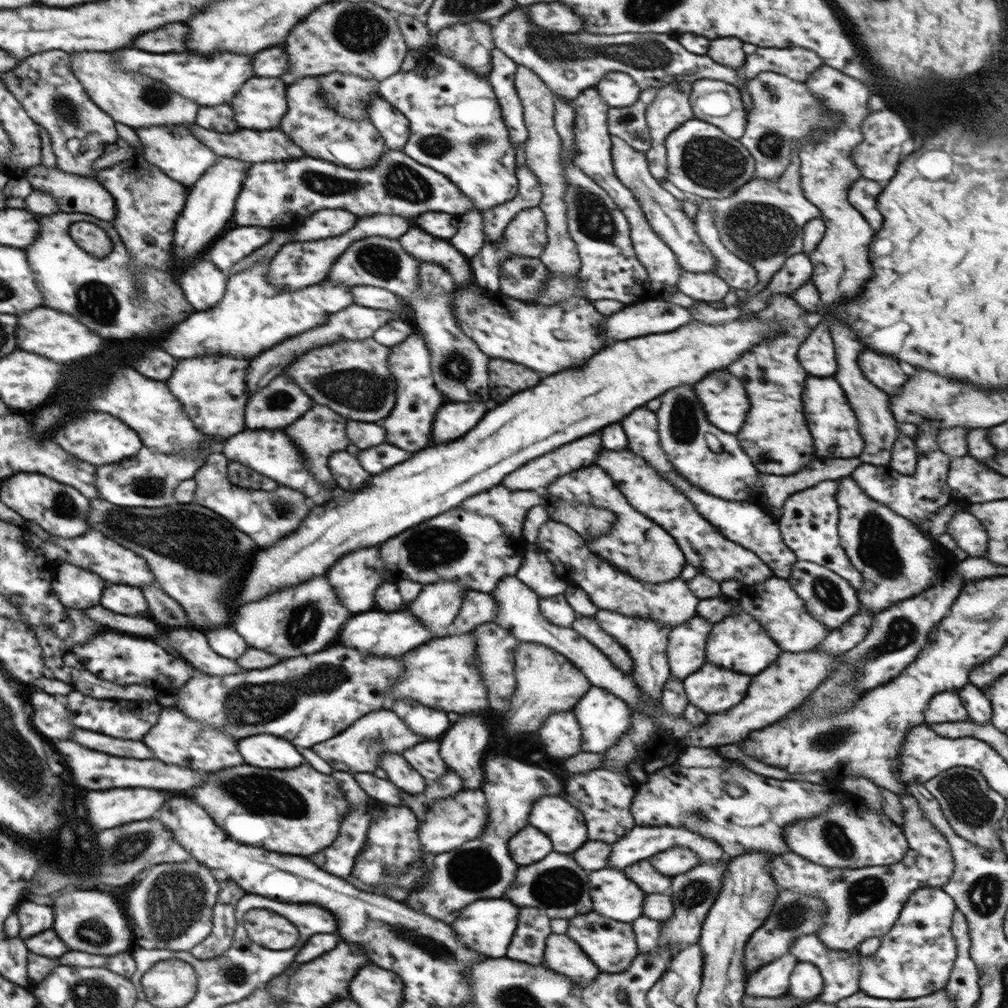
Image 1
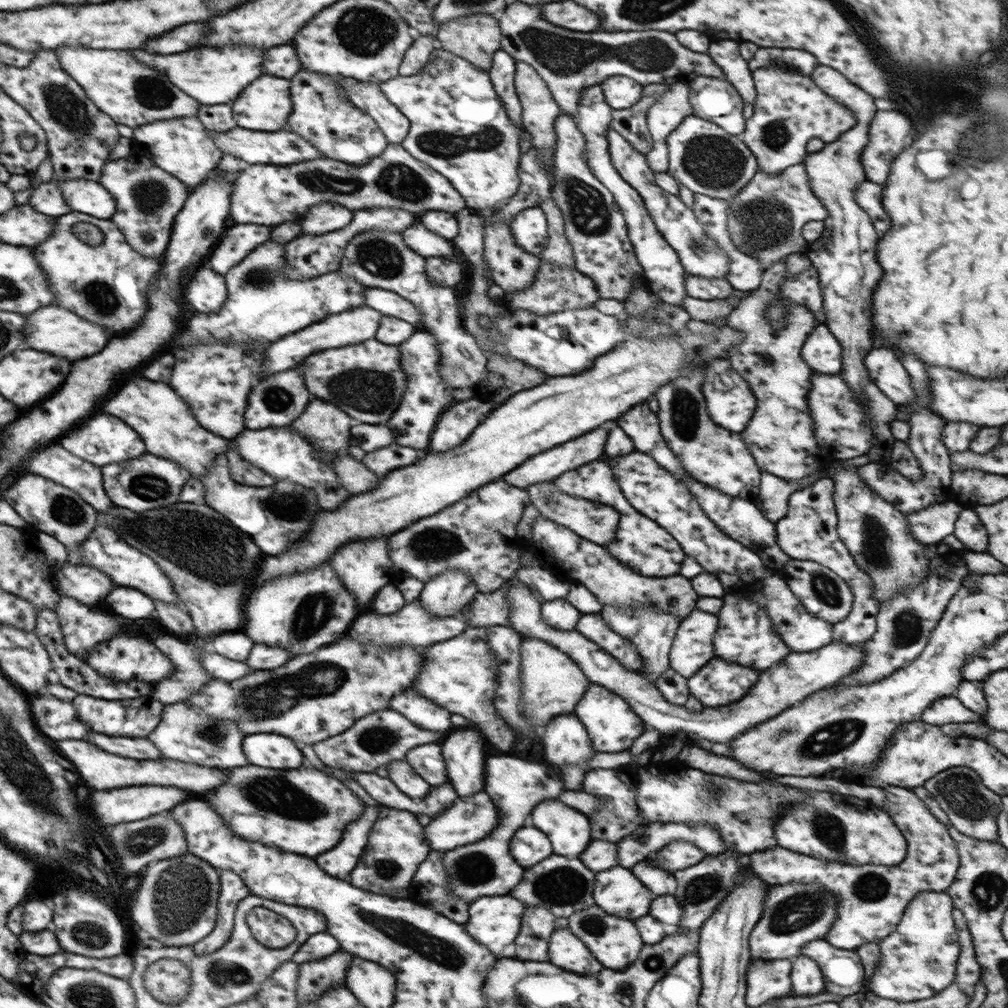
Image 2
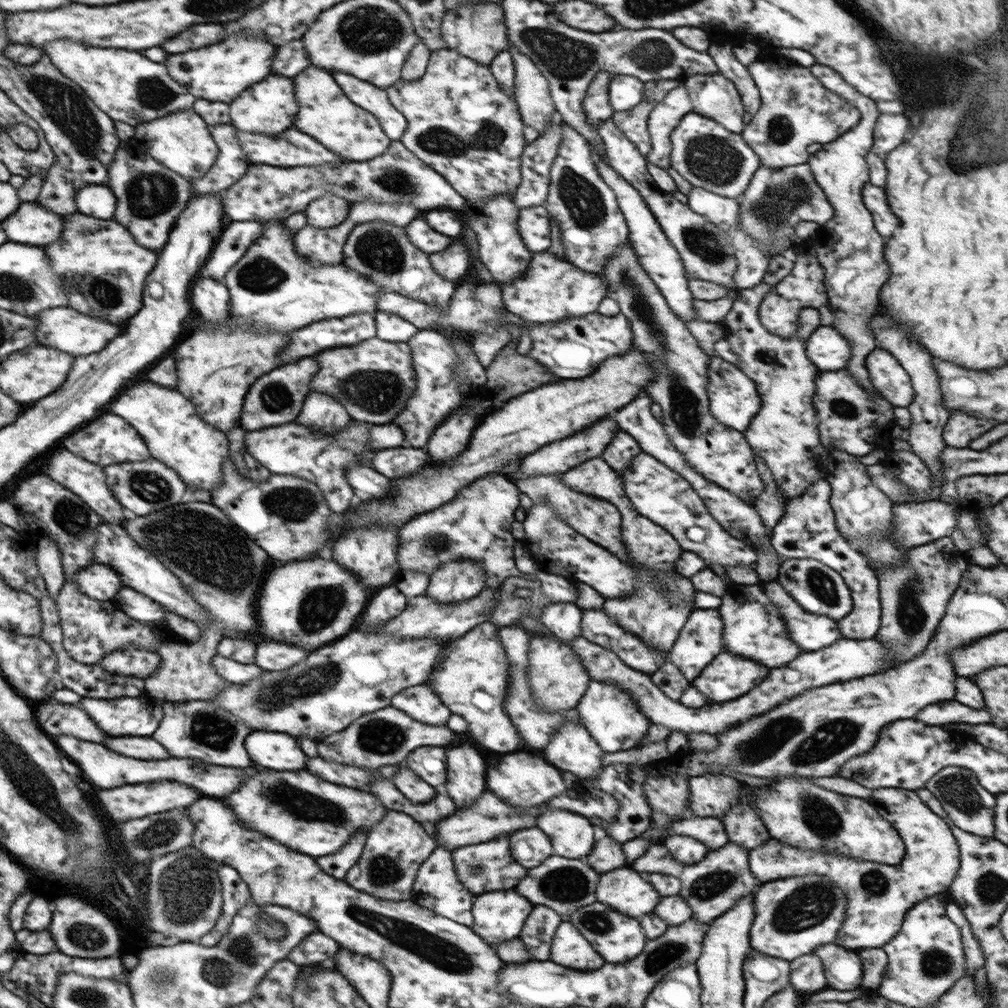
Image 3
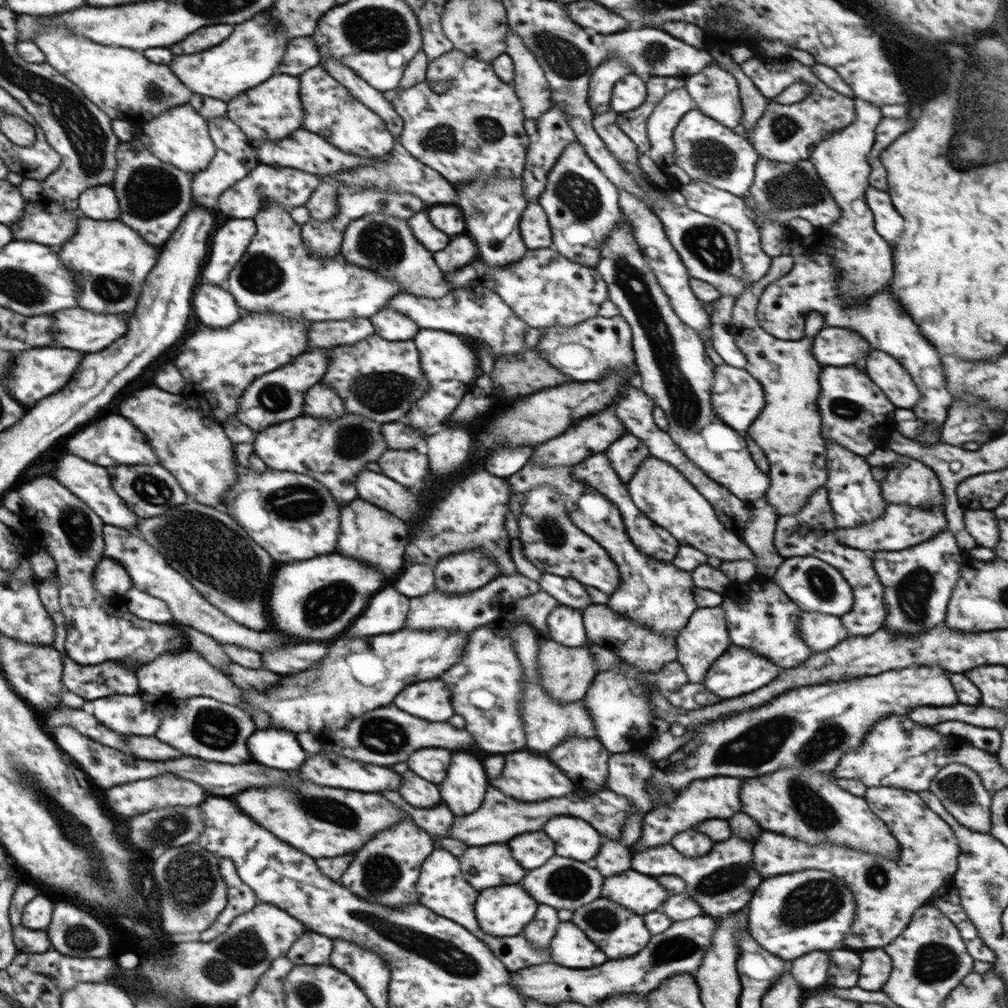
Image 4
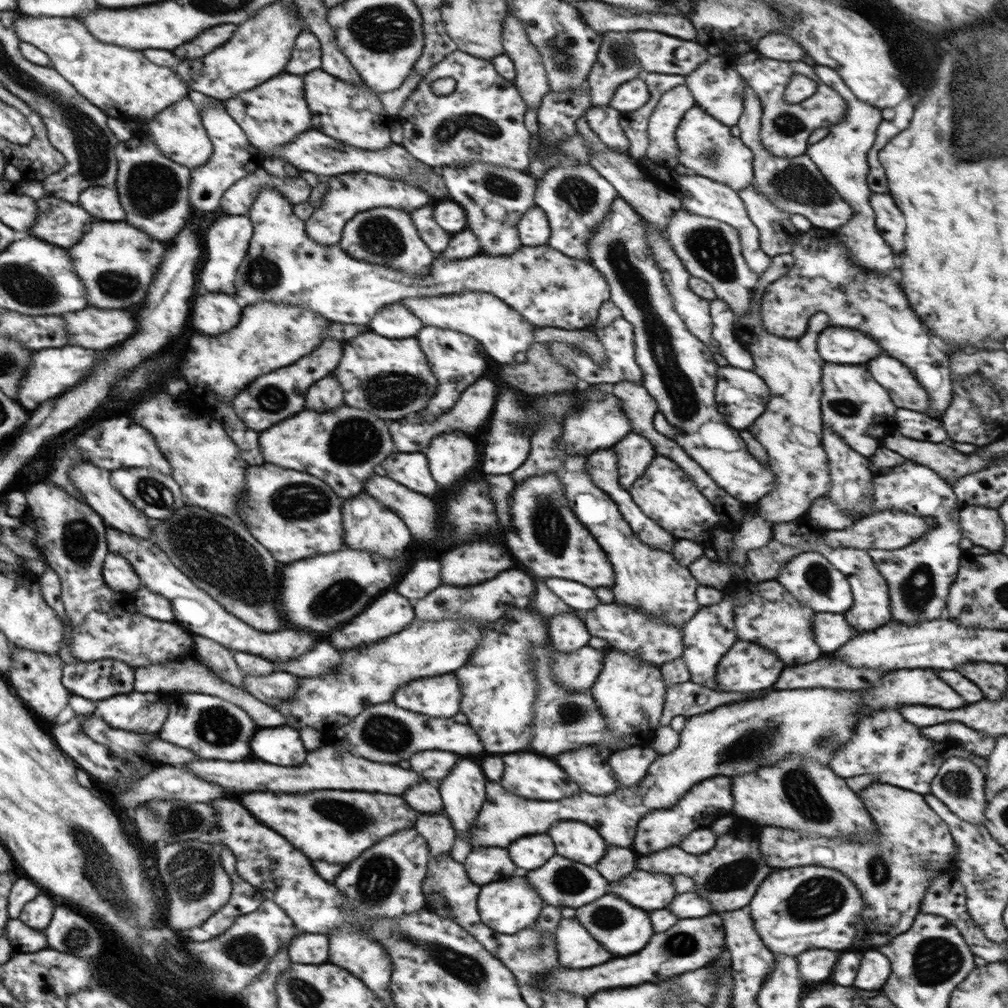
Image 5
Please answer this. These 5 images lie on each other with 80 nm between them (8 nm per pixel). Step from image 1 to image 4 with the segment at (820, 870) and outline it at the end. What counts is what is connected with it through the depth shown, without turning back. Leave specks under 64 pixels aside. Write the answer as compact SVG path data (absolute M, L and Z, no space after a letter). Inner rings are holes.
M872 786L867 787L864 798L871 811L886 823L890 832L897 838L900 849L897 860L890 860L872 852L862 852L829 842L808 844L769 830L763 830L753 843L753 867L763 879L814 868L830 872L835 878L844 881L856 899L856 918L850 926L850 932L843 938L843 946L855 951L882 949L902 934L916 910L920 909L920 906L924 906L941 886L952 880L957 871L960 852L956 835L952 832L950 825L928 808L919 793L889 786Z

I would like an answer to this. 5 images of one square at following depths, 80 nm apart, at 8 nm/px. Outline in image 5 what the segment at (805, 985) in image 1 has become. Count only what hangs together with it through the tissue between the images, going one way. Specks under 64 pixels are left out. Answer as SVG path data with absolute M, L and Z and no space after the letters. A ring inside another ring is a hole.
M812 948L796 957L798 972L803 982L827 982L840 951Z

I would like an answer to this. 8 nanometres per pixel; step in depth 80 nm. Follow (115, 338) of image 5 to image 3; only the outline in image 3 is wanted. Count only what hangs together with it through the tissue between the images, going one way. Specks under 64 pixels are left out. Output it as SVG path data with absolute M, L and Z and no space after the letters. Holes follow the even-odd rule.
M52 308L52 310L44 310L44 314L38 314L38 316L38 326L35 330L38 344L56 348L60 352L68 352L72 356L88 356L92 352L100 352L112 338L116 338L120 334L118 326L104 322L104 320L90 318L90 316L70 310L70 308Z

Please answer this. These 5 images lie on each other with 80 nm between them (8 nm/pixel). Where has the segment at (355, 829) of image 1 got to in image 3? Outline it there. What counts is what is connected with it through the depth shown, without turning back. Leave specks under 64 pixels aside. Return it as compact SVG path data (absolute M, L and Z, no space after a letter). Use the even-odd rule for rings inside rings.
M358 829L346 844L334 854L316 858L316 862L326 874L337 879L344 879L346 873L357 863L367 841L366 831Z

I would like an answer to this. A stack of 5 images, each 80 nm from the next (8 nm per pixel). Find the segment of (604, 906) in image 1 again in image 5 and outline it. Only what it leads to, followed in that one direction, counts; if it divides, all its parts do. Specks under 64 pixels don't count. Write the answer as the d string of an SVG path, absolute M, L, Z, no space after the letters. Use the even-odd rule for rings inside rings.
M638 868L622 880L609 883L608 893L620 896L628 905L648 913L667 909L678 895L671 874L648 874Z

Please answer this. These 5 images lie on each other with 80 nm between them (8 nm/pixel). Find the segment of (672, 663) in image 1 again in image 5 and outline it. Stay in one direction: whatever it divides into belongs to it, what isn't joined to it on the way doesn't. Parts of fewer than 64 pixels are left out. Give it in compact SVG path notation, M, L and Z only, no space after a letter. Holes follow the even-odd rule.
M724 591L724 597L720 602L700 607L682 629L684 648L681 657L689 670L689 681L704 685L714 692L722 692L715 682L716 669L719 660L737 641L731 595Z

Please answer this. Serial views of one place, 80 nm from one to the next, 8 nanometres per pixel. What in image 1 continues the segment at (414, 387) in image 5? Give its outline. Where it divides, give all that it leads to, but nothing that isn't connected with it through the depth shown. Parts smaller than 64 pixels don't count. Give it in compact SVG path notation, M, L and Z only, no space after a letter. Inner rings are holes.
M372 337L362 340L338 338L330 344L324 343L296 355L291 363L285 366L281 374L290 378L294 384L298 384L315 404L327 406L328 409L332 409L332 411L344 416L349 421L379 424L394 409L396 400L397 384L389 373L387 363L389 354L390 347L382 346Z

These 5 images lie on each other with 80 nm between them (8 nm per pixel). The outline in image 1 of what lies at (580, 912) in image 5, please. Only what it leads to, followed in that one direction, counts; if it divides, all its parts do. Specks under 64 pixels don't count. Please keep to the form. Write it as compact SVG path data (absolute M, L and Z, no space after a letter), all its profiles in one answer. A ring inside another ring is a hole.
M594 910L570 919L566 935L584 950L601 973L614 974L624 971L639 954L632 924L612 921Z

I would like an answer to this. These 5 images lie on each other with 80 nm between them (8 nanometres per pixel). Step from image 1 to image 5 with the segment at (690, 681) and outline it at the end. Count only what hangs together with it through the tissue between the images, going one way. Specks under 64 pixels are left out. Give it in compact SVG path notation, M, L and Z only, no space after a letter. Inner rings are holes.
M737 640L719 660L715 682L724 693L752 693L771 688L784 668L784 663L763 646L755 642Z

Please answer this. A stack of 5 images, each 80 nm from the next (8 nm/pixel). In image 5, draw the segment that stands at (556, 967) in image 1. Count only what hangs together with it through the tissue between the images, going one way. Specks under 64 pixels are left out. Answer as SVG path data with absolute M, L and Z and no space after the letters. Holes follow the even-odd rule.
M562 920L555 929L558 963L566 968L592 968L604 965L612 954L600 946L578 920Z

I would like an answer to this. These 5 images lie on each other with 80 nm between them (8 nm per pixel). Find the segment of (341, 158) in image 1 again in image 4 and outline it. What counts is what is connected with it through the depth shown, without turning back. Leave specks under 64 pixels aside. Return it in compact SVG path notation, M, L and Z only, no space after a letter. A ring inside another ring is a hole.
M321 65L306 70L297 78L304 109L303 128L321 136L340 150L356 156L380 157L392 150L395 141L382 118L328 75Z

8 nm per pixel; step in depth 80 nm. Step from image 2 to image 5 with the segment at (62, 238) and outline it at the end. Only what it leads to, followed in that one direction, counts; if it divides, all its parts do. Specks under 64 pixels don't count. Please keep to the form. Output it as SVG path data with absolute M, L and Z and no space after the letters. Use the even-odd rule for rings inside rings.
M92 222L82 238L68 248L75 270L87 288L88 306L96 308L134 308L147 296L162 264L166 246L139 227L126 222Z

